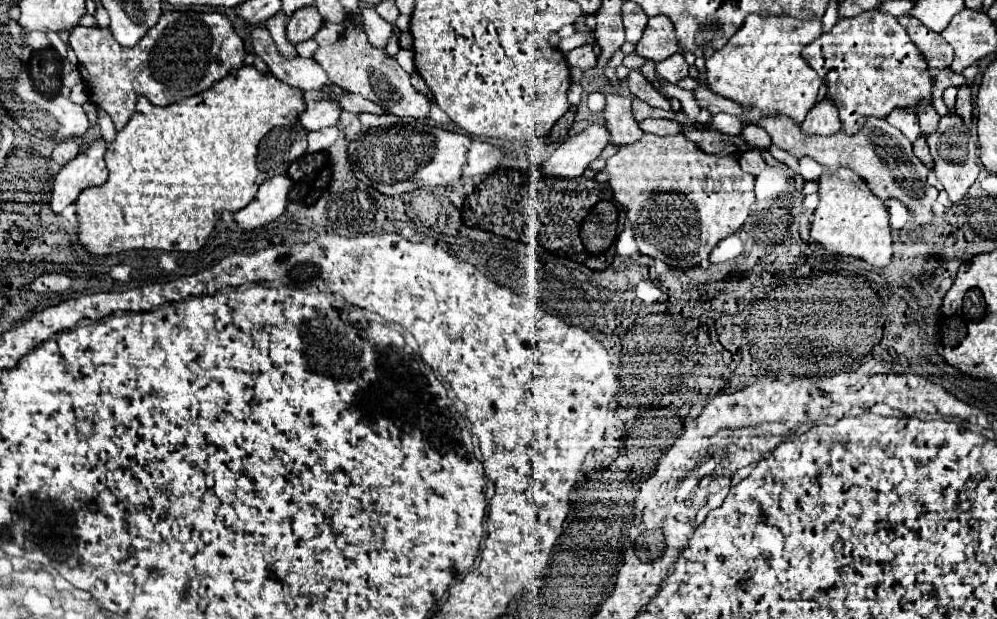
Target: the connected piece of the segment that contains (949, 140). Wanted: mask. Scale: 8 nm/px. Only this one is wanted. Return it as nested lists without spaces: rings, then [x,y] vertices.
[[[947,113],[939,119],[937,129],[933,133],[929,133],[927,143],[929,143],[931,155],[933,155],[933,163],[935,163],[933,169],[937,173],[937,179],[941,181],[943,189],[947,191],[947,195],[953,203],[961,201],[981,171],[979,159],[975,157],[975,137],[971,133],[971,127],[965,125],[963,119],[957,117],[957,113]]]

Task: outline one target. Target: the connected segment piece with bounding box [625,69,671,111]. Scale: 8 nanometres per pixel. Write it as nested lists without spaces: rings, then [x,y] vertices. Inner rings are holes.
[[[631,69],[629,71],[629,75],[627,75],[627,87],[629,87],[629,91],[635,95],[635,97],[639,97],[639,99],[643,99],[645,103],[649,103],[651,107],[659,107],[659,109],[665,109],[665,111],[671,111],[671,105],[669,105],[669,101],[659,93],[659,91],[655,91],[653,89],[653,85],[637,71],[637,69]]]

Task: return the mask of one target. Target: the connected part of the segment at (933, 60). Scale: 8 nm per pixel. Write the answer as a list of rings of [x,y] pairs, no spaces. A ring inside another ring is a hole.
[[[903,15],[897,21],[905,27],[915,47],[923,53],[931,71],[949,67],[953,63],[953,49],[945,43],[945,39],[941,39],[941,33],[929,31],[919,19],[913,19],[909,15]]]

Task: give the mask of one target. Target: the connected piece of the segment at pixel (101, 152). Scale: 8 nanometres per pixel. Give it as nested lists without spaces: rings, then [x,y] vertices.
[[[97,137],[85,149],[81,149],[75,159],[61,167],[61,171],[55,177],[51,197],[51,209],[55,213],[61,213],[69,203],[73,203],[83,189],[103,185],[107,181],[107,145],[109,143],[103,137]]]

